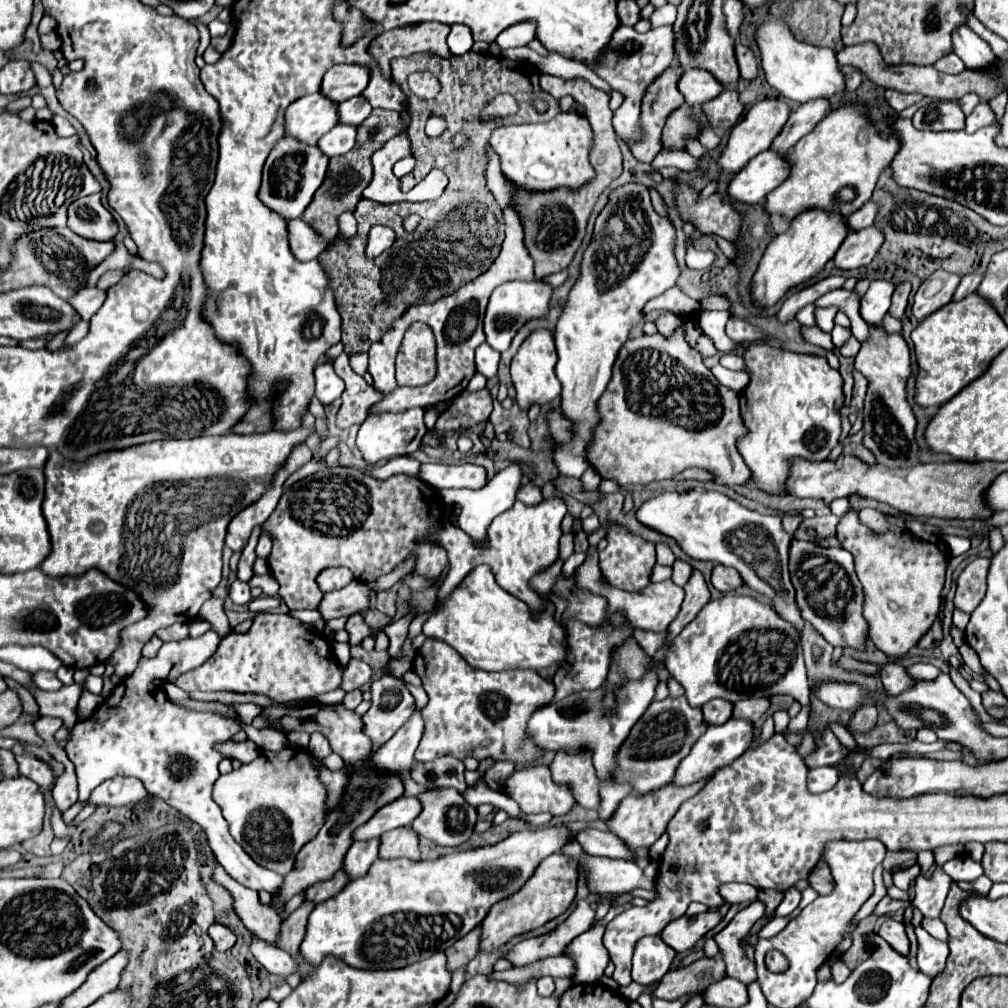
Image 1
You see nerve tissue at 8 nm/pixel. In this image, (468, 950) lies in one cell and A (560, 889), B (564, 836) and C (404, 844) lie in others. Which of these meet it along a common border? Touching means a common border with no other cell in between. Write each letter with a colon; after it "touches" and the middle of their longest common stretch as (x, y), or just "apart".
A: touches (480, 937)
B: touches (462, 937)
C: apart

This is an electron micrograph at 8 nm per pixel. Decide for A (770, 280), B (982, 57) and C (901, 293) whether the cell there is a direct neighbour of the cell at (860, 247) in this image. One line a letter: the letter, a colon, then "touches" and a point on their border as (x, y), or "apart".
A: touches (840, 245)
B: apart
C: apart

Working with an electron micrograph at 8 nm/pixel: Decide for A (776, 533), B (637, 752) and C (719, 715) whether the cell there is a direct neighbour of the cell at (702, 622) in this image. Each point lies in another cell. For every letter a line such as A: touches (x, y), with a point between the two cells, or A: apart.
A: touches (782, 617)
B: touches (689, 703)
C: touches (717, 698)

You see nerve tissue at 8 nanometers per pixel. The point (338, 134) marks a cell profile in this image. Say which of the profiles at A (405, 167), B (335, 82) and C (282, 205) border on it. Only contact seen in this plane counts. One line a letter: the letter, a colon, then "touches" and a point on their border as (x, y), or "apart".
A: apart
B: apart
C: touches (322, 150)

